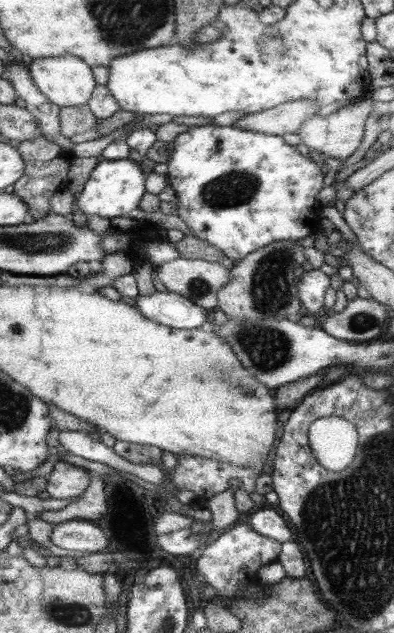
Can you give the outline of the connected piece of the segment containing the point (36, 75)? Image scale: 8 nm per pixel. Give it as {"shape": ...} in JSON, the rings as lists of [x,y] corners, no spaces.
{"shape":[[[60,56],[32,59],[29,61],[30,77],[35,86],[58,107],[81,106],[91,102],[97,82],[93,78],[91,65],[77,56]]]}

